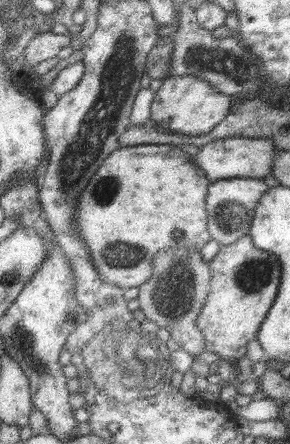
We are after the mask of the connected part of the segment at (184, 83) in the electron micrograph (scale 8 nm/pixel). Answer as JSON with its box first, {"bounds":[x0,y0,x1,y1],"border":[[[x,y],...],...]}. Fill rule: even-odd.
{"bounds":[152,75,235,135],"border":[[[195,75],[171,76],[164,80],[156,92],[152,105],[152,119],[161,127],[167,127],[183,135],[205,135],[211,133],[229,115],[233,107],[235,103],[230,95],[217,91],[211,82]]]}

